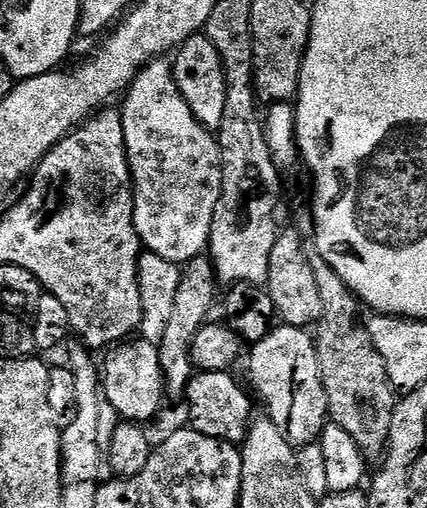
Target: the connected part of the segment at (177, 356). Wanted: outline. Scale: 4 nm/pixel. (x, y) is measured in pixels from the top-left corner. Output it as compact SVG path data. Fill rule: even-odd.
M207 254L199 255L198 258L183 264L177 296L174 297L173 312L170 313L169 324L166 325L166 331L158 344L165 394L169 400L181 402L185 398L194 374L191 349L198 332L209 320L208 315L216 297L216 287L218 288L216 266Z

